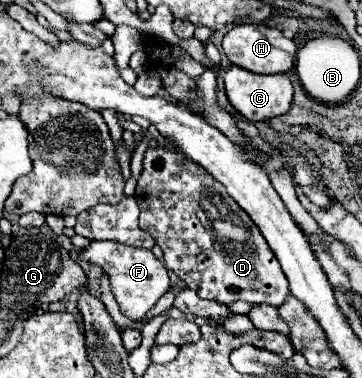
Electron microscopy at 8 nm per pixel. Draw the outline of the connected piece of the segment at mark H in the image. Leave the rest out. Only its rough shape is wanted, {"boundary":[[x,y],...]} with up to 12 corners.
{"boundary":[[236,24],[222,48],[256,74],[288,72],[296,44],[264,24]]}

